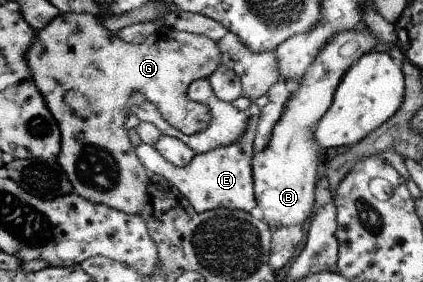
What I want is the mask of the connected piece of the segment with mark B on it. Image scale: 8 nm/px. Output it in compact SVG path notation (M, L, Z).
M365 27L360 30L337 32L313 58L302 76L300 86L288 97L281 117L272 129L267 147L252 155L251 167L254 179L256 205L264 215L264 221L272 229L293 224L303 225L314 212L315 186L322 174L322 151L316 142L316 123L333 103L337 86L347 70L380 42Z

